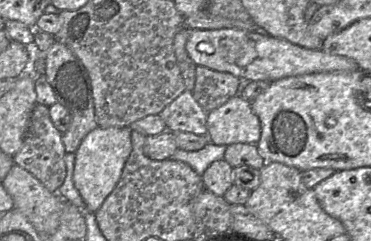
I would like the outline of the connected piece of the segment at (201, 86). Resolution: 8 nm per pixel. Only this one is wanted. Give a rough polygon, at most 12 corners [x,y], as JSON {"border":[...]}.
{"border":[[196,66],[194,98],[210,112],[237,94],[240,78]]}

